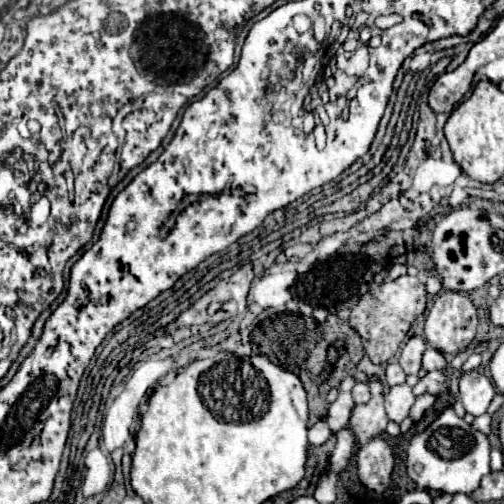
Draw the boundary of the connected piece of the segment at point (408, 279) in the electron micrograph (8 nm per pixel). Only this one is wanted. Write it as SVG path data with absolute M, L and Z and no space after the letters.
M404 274L396 280L384 282L378 292L368 292L366 296L360 298L360 302L352 308L350 312L350 326L356 330L362 338L362 346L374 364L386 364L392 360L404 342L412 322L426 310L426 290L424 282L420 278Z

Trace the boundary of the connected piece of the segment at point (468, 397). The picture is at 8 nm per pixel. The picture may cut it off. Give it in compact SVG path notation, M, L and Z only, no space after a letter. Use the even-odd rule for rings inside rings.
M466 372L460 378L460 400L468 414L480 416L486 414L496 390L488 376L480 372Z

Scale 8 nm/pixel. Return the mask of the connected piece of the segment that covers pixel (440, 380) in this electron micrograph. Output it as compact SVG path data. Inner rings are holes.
M426 372L426 376L420 378L420 382L412 390L414 390L416 396L420 396L424 392L430 392L430 394L436 396L444 390L444 386L446 386L446 378L444 378L442 372Z

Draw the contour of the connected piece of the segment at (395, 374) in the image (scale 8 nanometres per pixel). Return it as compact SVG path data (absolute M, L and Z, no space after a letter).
M390 362L390 364L388 364L384 382L386 382L388 386L396 386L396 384L404 384L404 382L406 382L406 374L402 374L402 368L398 366L398 362Z

